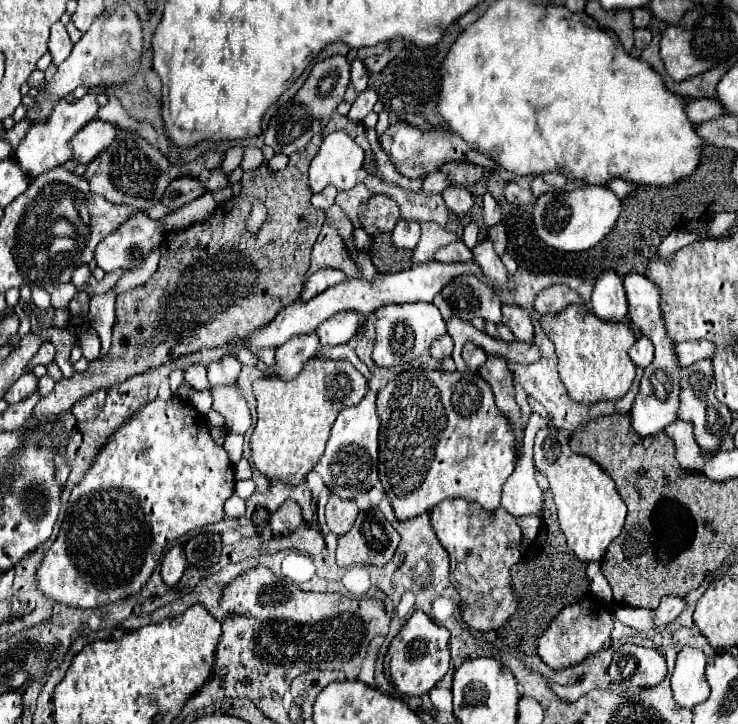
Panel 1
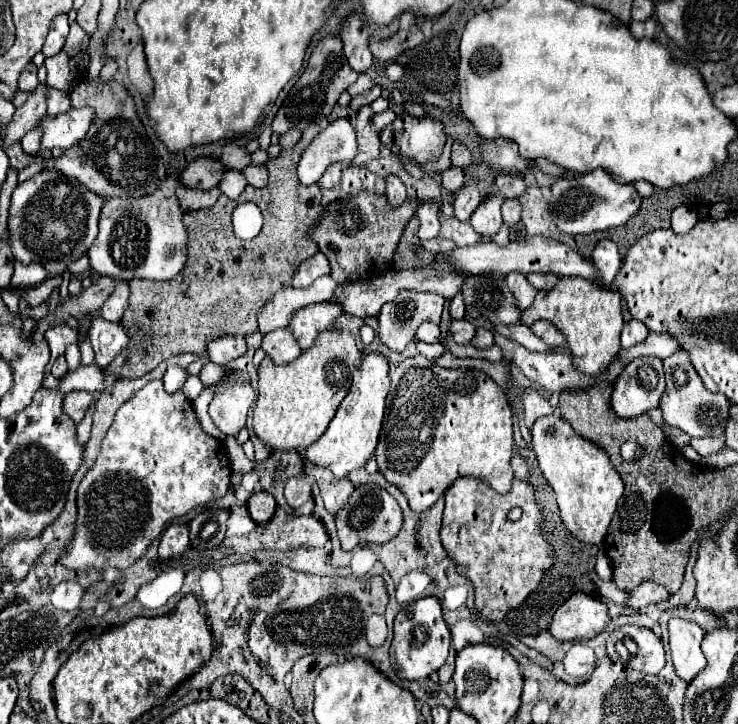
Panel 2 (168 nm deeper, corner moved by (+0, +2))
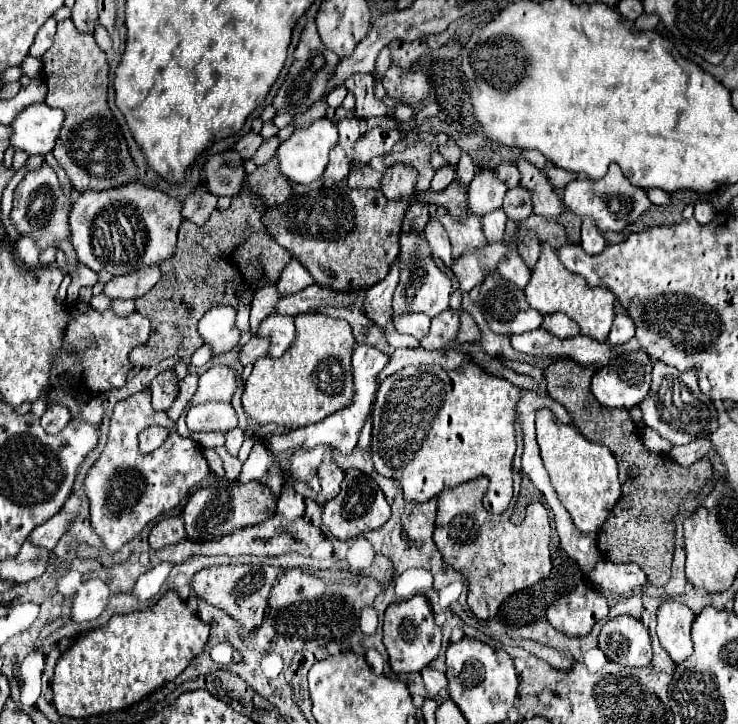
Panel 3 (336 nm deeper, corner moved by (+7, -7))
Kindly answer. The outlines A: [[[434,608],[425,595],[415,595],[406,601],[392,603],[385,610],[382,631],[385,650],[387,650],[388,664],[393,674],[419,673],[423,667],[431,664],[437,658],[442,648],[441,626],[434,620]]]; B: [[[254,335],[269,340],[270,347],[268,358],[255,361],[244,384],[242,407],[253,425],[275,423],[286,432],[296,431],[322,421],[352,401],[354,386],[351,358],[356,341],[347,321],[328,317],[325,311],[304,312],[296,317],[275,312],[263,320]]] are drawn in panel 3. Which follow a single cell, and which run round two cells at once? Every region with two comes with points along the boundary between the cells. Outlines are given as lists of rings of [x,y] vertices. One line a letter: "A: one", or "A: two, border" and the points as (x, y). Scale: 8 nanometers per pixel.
A: one
B: two, border (295, 317), (295, 337), (292, 344), (279, 357), (268, 358)

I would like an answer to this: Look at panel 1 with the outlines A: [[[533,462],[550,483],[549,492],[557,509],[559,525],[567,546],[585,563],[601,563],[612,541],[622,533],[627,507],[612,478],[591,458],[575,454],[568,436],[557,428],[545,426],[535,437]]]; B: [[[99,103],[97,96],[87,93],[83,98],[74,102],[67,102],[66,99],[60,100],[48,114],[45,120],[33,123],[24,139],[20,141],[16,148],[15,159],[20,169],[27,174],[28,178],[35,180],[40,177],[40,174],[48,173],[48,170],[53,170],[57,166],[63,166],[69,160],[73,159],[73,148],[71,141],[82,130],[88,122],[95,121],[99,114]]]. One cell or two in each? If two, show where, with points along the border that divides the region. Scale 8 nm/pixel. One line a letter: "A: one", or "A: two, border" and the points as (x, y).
A: one
B: one

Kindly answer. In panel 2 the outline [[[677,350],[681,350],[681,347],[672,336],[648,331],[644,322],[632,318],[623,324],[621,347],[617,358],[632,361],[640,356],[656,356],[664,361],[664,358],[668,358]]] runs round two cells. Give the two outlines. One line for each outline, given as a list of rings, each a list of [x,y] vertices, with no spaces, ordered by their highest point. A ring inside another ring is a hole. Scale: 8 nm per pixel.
[[[632,318],[623,324],[621,331],[621,348],[631,348],[636,344],[644,342],[648,336],[648,327],[641,320]]]
[[[649,331],[648,336],[641,344],[636,344],[631,348],[620,347],[617,358],[632,361],[640,356],[656,356],[664,361],[664,358],[668,358],[671,353],[677,350],[681,350],[681,347],[672,336]]]

